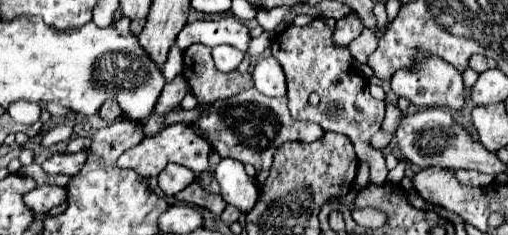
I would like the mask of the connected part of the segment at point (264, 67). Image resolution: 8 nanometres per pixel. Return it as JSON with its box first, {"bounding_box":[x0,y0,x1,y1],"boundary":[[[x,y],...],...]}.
{"bounding_box":[252,56,286,96],"boundary":[[[272,56],[260,58],[254,66],[252,78],[256,82],[256,88],[266,96],[286,96],[286,78],[282,72],[282,66]]]}

